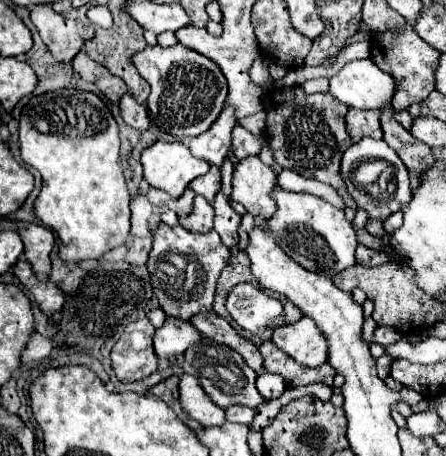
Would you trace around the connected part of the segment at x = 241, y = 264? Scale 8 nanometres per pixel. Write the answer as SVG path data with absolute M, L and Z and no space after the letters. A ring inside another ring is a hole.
M244 251L232 253L228 265L222 269L222 273L218 277L218 283L216 283L216 299L214 299L212 307L224 319L232 319L228 315L228 311L224 309L224 303L226 303L226 297L228 297L230 289L238 283L254 283L254 275L250 271L250 259Z

